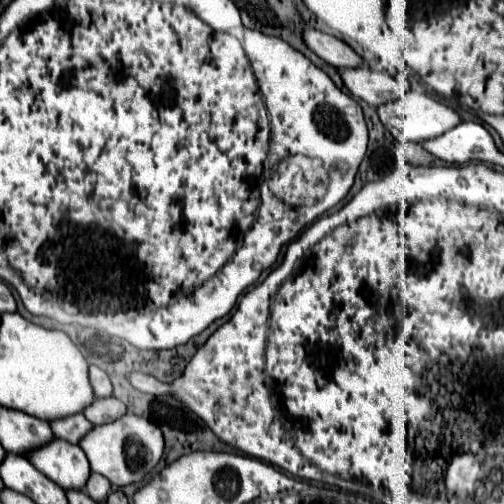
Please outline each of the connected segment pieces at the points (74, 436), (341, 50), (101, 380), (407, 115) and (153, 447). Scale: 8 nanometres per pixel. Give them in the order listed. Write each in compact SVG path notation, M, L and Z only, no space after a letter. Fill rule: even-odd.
M83 414L65 416L65 420L53 420L53 424L49 426L53 428L53 434L57 438L69 440L71 444L77 444L93 428L93 424L89 424L89 420L85 420Z
M303 28L303 42L307 48L311 48L321 60L335 68L345 68L345 66L363 66L363 60L341 40L337 40L331 34L313 30L313 28Z
M89 366L89 380L91 380L91 386L93 386L95 396L101 396L101 398L111 396L111 392L113 392L111 382L109 382L107 374L105 374L101 368L97 368L97 366Z
M415 92L415 100L407 100L407 98L401 98L401 100L395 100L395 102L389 102L389 104L381 104L381 108L377 108L377 114L383 122L383 126L391 132L395 132L393 136L399 140L399 142L421 142L425 138L433 138L433 136L439 136L443 132L447 132L449 128L453 128L455 124L461 122L459 114L437 102L435 98L431 96L425 96L425 94L419 94Z
M125 414L113 424L95 426L79 446L91 464L91 472L103 474L113 486L125 486L141 482L155 468L163 454L163 434L153 422L135 414Z

